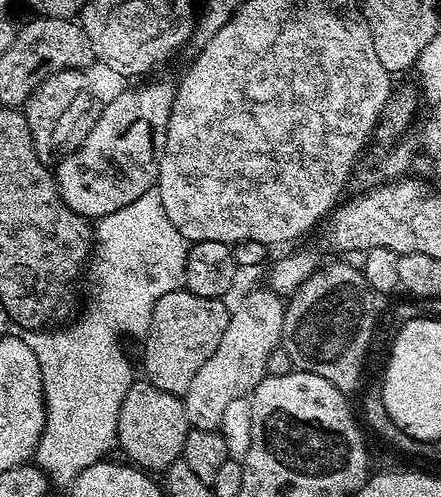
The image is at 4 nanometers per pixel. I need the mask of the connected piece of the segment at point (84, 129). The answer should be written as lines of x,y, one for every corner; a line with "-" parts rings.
66,68
48,77
27,98
24,105
28,130
36,146
36,154
47,166
57,165
59,160
82,145
84,138
96,126
100,105
92,94
89,75
76,68

